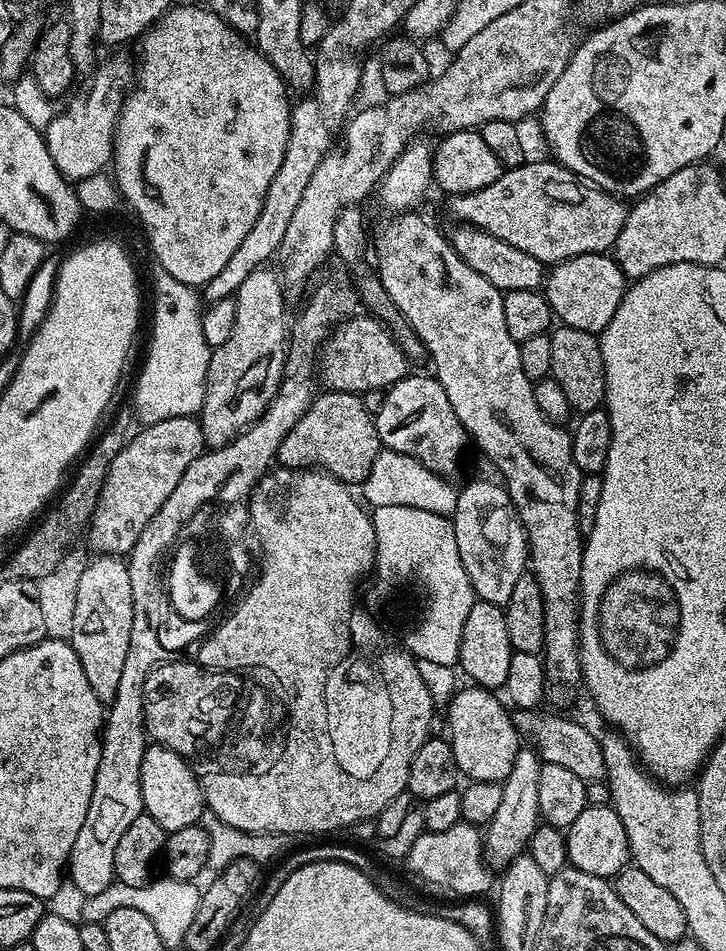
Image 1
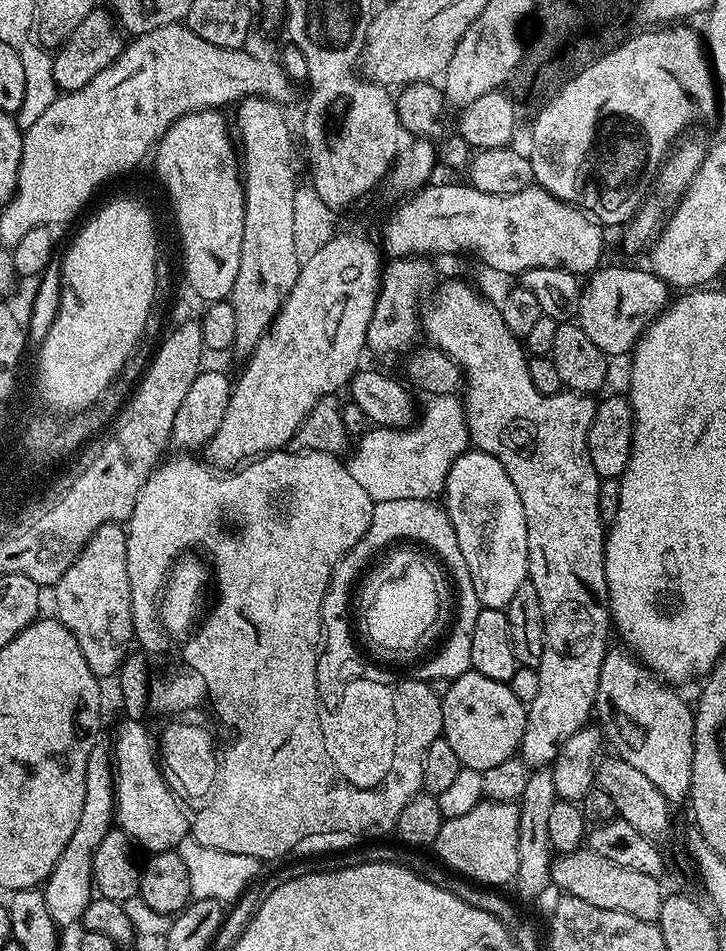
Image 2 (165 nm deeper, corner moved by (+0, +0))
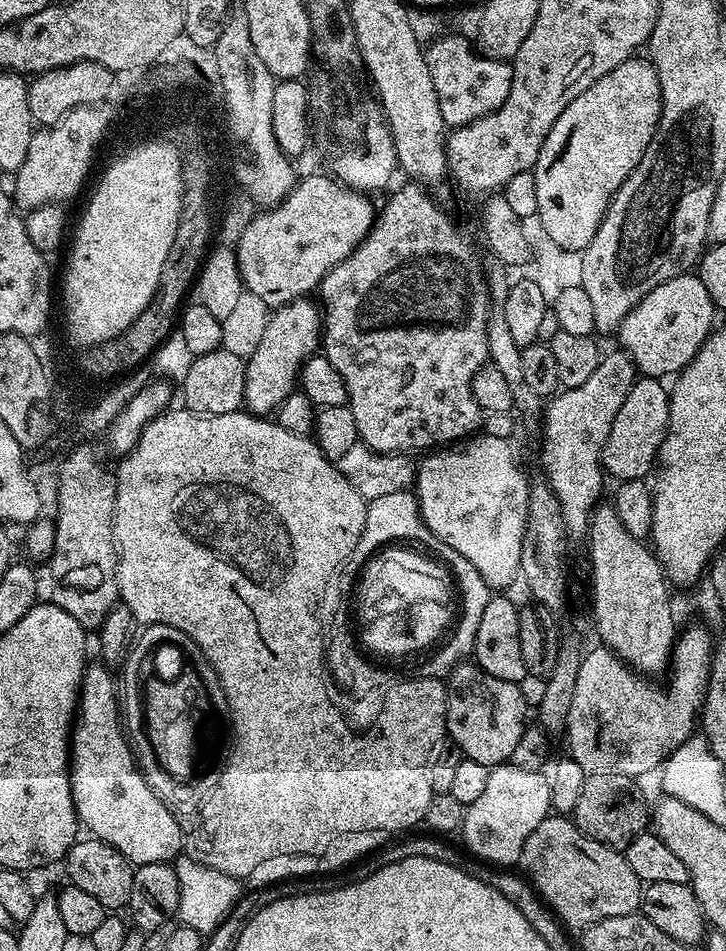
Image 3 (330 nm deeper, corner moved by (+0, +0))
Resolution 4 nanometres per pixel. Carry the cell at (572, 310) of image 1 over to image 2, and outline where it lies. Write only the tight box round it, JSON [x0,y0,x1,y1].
[578,266,669,358]

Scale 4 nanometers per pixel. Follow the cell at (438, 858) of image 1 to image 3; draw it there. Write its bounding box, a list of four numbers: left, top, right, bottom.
[464,762,552,866]

